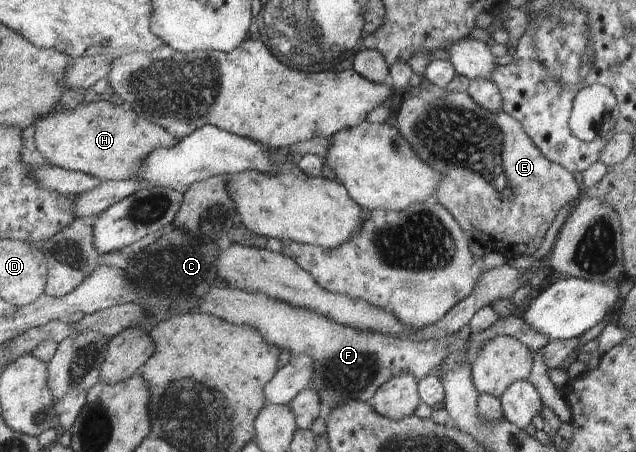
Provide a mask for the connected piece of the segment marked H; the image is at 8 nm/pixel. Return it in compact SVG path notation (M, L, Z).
M107 100L80 104L74 110L54 110L38 117L33 127L36 148L50 165L100 180L135 180L138 168L142 168L150 152L178 144L164 128L144 120L136 110L122 109L116 102Z

